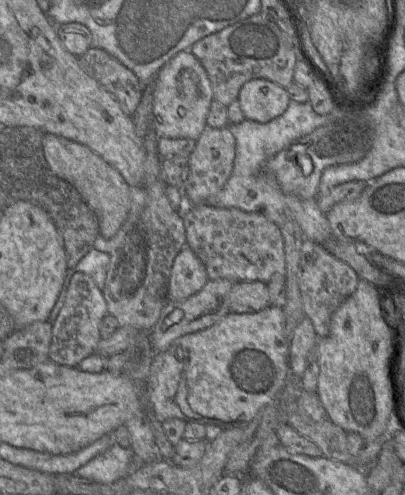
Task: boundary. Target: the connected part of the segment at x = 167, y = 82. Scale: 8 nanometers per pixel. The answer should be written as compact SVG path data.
M182 51L158 71L153 81L152 128L158 136L189 138L197 141L207 126L206 118L213 100L211 81L204 67L190 51Z

